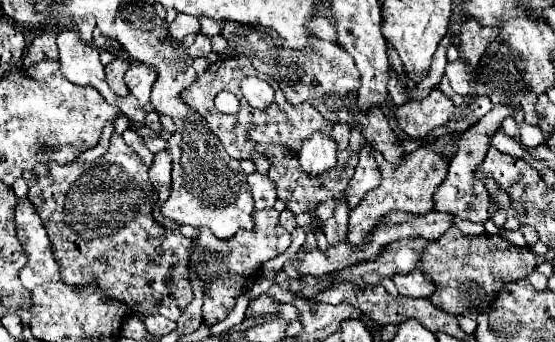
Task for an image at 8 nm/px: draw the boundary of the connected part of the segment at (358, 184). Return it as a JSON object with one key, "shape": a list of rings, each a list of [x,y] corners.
{"shape":[[[365,143],[359,153],[359,165],[355,167],[351,183],[345,191],[349,207],[355,207],[365,197],[365,193],[375,189],[381,181],[381,171],[379,171],[375,157],[371,153],[373,153],[373,147],[369,143]]]}

